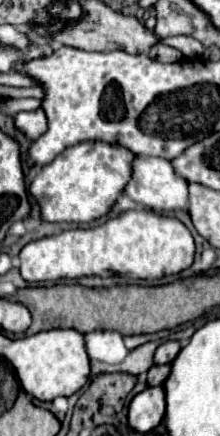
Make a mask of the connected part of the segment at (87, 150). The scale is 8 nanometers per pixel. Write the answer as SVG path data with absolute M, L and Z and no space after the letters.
M84 141L64 149L30 183L30 193L40 205L42 219L52 223L90 223L106 215L130 181L130 159L134 159L134 153L126 151L126 147L114 147L114 143Z

